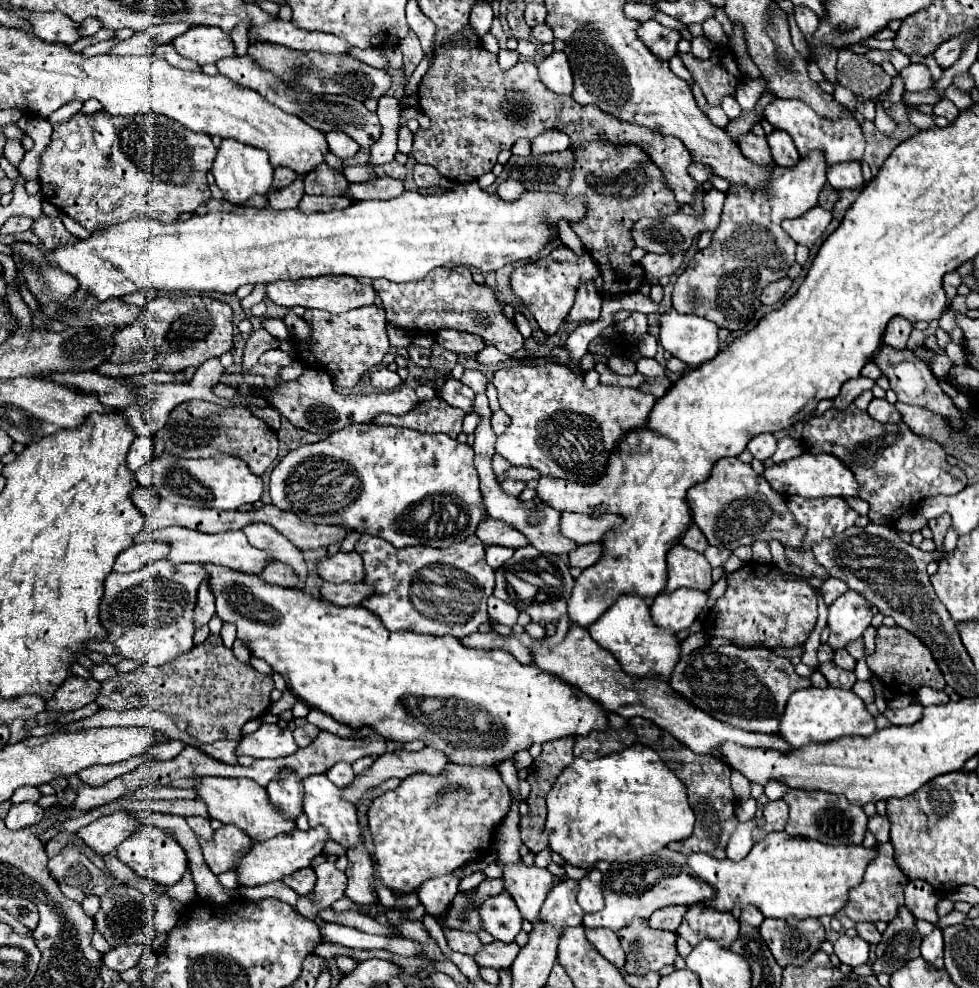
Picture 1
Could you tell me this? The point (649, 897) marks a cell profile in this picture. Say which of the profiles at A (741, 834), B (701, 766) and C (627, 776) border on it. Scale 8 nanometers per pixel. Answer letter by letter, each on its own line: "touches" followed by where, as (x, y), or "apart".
A: apart
B: touches (677, 851)
C: touches (639, 858)

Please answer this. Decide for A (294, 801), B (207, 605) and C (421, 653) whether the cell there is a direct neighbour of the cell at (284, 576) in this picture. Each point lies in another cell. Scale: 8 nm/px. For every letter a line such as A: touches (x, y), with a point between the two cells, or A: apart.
A: apart
B: apart
C: touches (274, 583)

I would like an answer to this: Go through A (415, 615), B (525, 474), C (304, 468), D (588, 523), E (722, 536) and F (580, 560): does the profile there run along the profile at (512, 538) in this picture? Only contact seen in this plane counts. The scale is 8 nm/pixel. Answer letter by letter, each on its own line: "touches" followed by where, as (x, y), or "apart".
A: touches (480, 539)
B: apart
C: touches (478, 524)
D: apart
E: apart
F: apart

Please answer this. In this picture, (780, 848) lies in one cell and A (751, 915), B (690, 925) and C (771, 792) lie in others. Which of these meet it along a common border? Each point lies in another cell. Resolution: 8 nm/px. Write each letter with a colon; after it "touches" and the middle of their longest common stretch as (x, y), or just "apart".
A: touches (756, 907)
B: touches (716, 908)
C: apart

